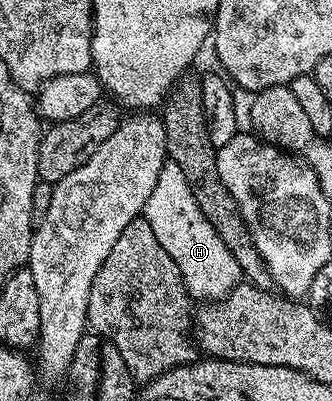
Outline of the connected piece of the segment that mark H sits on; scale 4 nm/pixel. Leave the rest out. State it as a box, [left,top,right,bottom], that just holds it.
[144,159,243,298]

